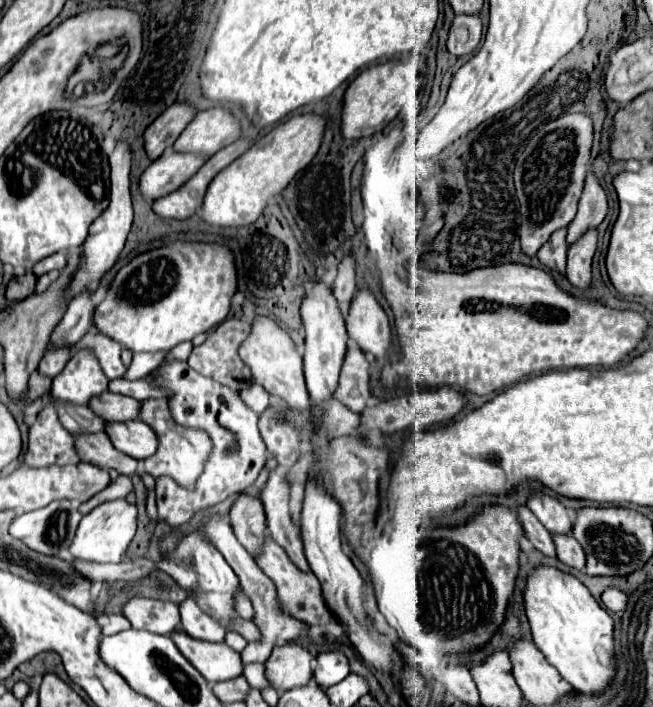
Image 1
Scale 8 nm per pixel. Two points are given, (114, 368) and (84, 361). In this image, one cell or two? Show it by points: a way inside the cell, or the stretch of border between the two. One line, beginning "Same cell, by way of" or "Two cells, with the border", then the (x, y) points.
Two cells, with the border (72, 355), (85, 348), (92, 349), (94, 355), (98, 358), (105, 376), (109, 380)

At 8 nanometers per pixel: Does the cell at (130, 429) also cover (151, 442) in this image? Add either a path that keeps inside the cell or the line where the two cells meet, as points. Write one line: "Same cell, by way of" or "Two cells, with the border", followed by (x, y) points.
Same cell, by way of (144, 431)

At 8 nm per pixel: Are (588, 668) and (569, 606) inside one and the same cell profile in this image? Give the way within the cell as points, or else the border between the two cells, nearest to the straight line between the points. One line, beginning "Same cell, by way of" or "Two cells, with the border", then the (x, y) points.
Same cell, by way of (585, 635)

